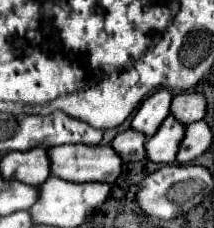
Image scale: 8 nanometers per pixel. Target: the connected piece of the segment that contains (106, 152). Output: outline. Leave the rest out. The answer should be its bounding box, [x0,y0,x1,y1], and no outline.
[47,146,121,182]

